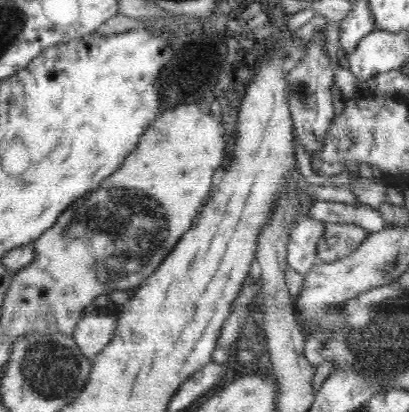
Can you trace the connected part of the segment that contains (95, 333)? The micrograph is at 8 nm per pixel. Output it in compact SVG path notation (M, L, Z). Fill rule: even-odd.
M95 307L83 315L71 334L85 357L93 359L110 341L116 328L116 317L98 313Z

